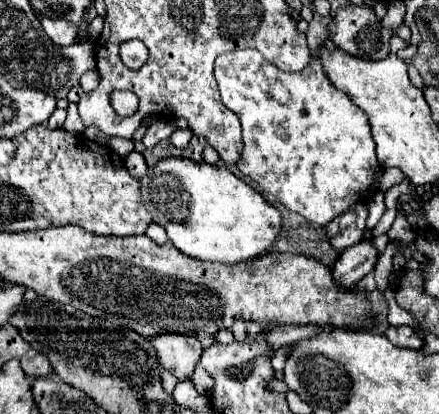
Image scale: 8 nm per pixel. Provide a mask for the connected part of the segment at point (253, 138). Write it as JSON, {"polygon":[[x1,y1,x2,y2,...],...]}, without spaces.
{"polygon":[[233,50,215,60,215,78,223,104,239,116,243,126,245,148,237,162,237,170,289,212,301,214,311,224,325,226,349,206,363,202,363,190,375,190,373,184,375,178,381,176,381,164,375,156,365,112,357,108,345,92,331,84,317,52,311,50,307,68,299,72,281,72,257,50]]}

